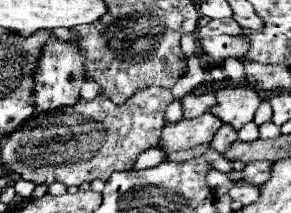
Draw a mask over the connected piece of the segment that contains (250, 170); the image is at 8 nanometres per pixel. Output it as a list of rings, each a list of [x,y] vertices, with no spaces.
[[[266,161],[260,163],[248,163],[244,169],[244,181],[254,183],[254,185],[262,185],[266,183],[266,179],[270,179],[270,165]]]

